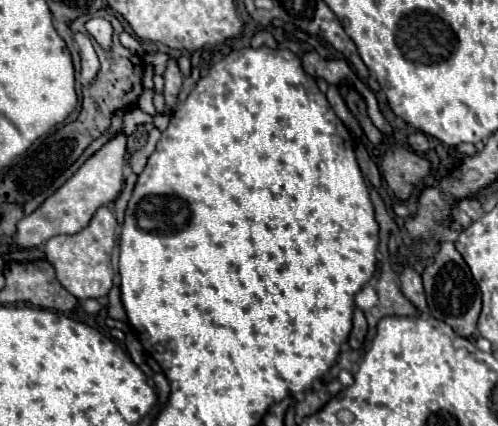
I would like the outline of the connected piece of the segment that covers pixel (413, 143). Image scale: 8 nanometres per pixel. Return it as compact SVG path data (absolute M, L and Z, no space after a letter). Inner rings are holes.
M414 133L408 137L408 145L416 151L416 153L426 153L430 149L428 145L428 137L424 133Z

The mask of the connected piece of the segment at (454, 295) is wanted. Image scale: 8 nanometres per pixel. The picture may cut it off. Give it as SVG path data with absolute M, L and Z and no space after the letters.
M446 241L440 245L438 253L432 257L432 263L424 269L422 281L424 281L424 291L428 297L428 307L430 307L432 315L438 321L444 321L452 329L456 329L458 335L472 337L472 333L476 331L482 297L480 297L480 289L478 289L476 281L472 279L472 273L468 269L466 261L456 251L454 243Z

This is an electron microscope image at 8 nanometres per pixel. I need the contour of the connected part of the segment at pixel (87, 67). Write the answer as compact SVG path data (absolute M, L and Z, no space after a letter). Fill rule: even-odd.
M76 33L74 35L74 41L78 43L78 47L80 47L80 57L82 57L82 71L80 71L80 75L82 75L82 79L84 81L94 81L96 79L96 73L98 73L98 69L100 69L100 63L98 63L98 59L96 59L96 51L94 51L94 45L92 45L92 41L86 37L86 35L82 35L82 33Z

